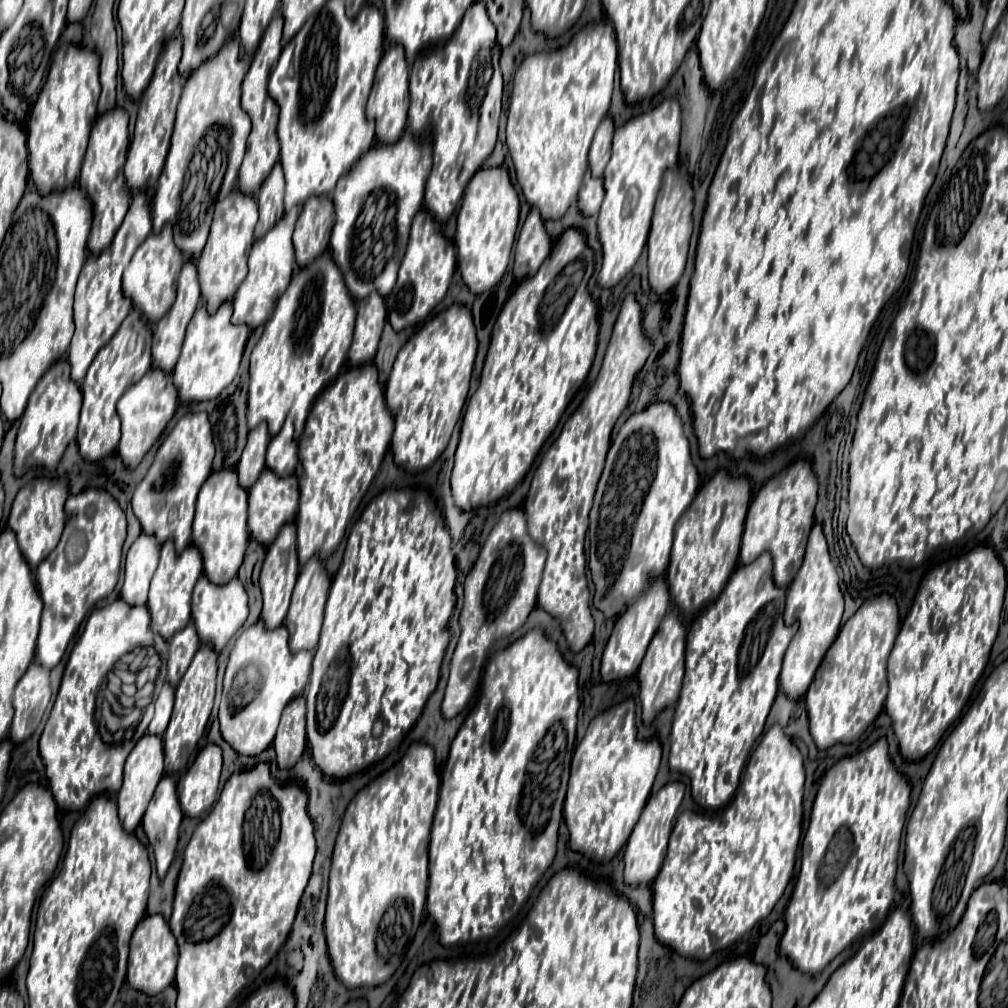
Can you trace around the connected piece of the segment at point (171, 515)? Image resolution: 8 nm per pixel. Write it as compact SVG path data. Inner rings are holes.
M190 413L182 417L160 445L154 457L154 467L148 471L144 481L134 489L132 497L132 507L142 523L142 531L146 535L154 535L158 539L158 545L164 545L168 539L172 539L176 545L176 553L184 551L190 545L196 497L200 487L212 473L214 453L216 449L212 427L206 413ZM176 525L178 537L174 537Z

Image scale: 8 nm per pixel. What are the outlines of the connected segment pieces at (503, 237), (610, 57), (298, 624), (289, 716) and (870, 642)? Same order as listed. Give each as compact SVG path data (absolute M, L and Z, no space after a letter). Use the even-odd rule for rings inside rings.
M504 167L480 169L470 179L464 191L462 207L458 211L456 241L454 241L458 269L470 293L480 295L500 283L510 263L518 221L520 221L520 197L510 183L508 171Z
M610 21L584 27L568 47L550 53L536 53L520 65L514 75L514 89L508 109L506 141L516 167L518 183L532 207L542 213L542 219L556 221L578 199L582 177L588 171L588 151L592 137L610 109L614 75L618 67L618 47Z
M310 559L296 581L294 593L292 593L292 603L290 603L290 611L286 615L286 629L290 631L290 651L302 651L302 649L314 649L318 639L320 639L320 629L322 629L322 619L324 619L324 603L328 599L328 591L330 591L330 583L332 579L328 577L324 563L320 559Z
M296 697L282 713L274 739L280 769L292 769L306 749L306 697Z
M888 595L868 599L842 627L806 693L810 733L820 749L836 743L854 743L882 713L888 695L886 661L898 629L898 605Z

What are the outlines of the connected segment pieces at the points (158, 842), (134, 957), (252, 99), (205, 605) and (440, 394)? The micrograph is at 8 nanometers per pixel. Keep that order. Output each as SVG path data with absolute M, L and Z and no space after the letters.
M166 775L158 783L156 793L142 819L144 831L154 849L156 869L158 869L160 879L166 877L176 855L178 831L180 831L180 823L184 817L184 813L182 815L180 813L182 809L180 809L178 795L176 795L176 781Z
M162 915L144 917L130 941L130 959L128 959L128 983L136 991L144 991L146 995L158 995L164 987L174 983L178 963L178 945L172 935L166 919Z
M276 13L276 17L272 19L270 27L266 29L266 33L262 37L262 43L260 43L260 47L254 55L254 61L244 77L244 83L242 83L242 109L248 113L250 121L252 121L252 133L248 137L246 157L240 167L238 189L246 195L252 195L252 197L262 187L264 179L268 177L268 171L272 171L272 167L280 155L280 143L276 137L278 109L276 109L276 103L268 95L268 75L272 73L272 67L276 67L276 63L280 59L280 51L282 51L282 15Z
M202 575L194 587L194 595L191 600L191 618L194 619L194 627L198 631L198 637L202 643L210 643L216 653L220 653L226 643L238 633L238 629L248 619L248 595L240 583L240 579L232 579L226 585L214 585L208 581L206 575Z
M452 305L424 323L400 349L386 383L386 403L396 423L392 453L398 467L424 471L448 447L468 397L476 349L478 341L472 313L462 305Z

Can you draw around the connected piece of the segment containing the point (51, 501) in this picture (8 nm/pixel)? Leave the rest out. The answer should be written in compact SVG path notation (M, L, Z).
M36 479L32 483L28 483L24 489L20 489L20 493L14 499L12 505L12 513L8 519L8 527L16 533L18 539L18 547L24 555L24 559L28 561L28 565L32 567L32 571L36 571L36 567L56 549L62 529L68 521L68 515L64 511L64 501L68 497L68 481L66 479Z

